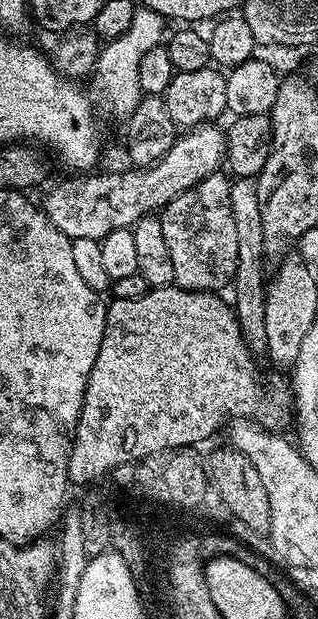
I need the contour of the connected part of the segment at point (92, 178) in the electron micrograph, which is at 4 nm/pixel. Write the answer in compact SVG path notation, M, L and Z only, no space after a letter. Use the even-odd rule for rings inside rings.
M210 123L182 132L175 144L167 151L167 155L163 155L163 159L159 159L144 171L133 171L137 173L89 171L84 175L69 175L66 181L59 182L46 195L43 202L45 214L51 219L51 223L55 223L55 227L59 227L59 231L63 231L63 235L67 235L70 239L86 237L93 243L100 243L104 237L111 235L111 231L132 227L140 217L148 217L154 211L164 209L168 201L183 195L183 191L195 187L195 183L207 179L207 175L216 173L222 168L225 161L225 129L219 126L220 124Z

